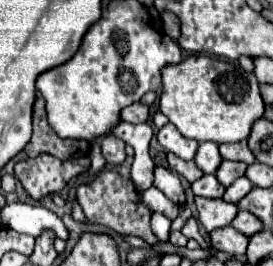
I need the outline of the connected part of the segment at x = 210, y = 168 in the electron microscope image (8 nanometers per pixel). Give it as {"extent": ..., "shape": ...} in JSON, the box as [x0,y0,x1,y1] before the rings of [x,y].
{"extent":[193,143,223,173],"shape":[[[201,143],[193,161],[197,163],[197,167],[199,167],[203,173],[215,173],[217,167],[221,165],[223,157],[221,157],[221,153],[219,153],[217,143]]]}

